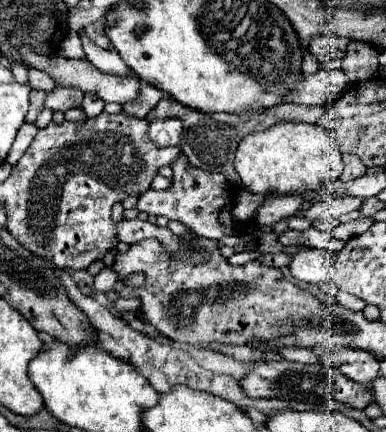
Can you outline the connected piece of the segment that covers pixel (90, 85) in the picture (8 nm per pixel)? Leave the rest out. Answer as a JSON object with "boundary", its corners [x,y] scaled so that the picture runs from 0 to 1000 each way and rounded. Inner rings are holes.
{"boundary":[[[57,102],[47,106],[47,120],[52,120],[52,134],[83,153],[83,157],[98,157],[109,167],[119,167],[150,204],[171,204],[171,199],[192,199],[192,204],[207,204],[212,213],[223,218],[249,218],[259,222],[269,236],[306,236],[306,241],[326,241],[326,236],[347,236],[363,218],[363,181],[352,181],[347,171],[337,176],[285,176],[285,171],[269,171],[259,167],[254,157],[238,153],[238,144],[228,139],[181,139],[181,134],[166,134],[166,130],[130,130],[130,125],[98,125],[88,120],[73,102]]]}

